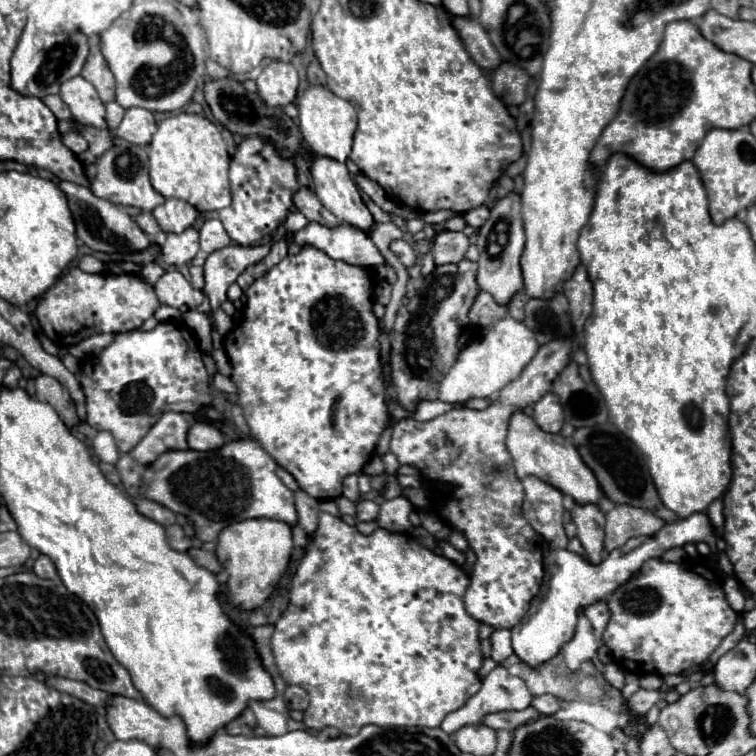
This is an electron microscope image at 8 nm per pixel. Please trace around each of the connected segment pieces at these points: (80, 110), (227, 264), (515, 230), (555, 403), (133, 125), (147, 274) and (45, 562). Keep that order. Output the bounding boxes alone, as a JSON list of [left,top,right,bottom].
[[60,76,108,128],[204,244,270,334],[478,196,524,304],[534,392,564,434],[116,108,156,146],[140,262,164,285],[34,556,58,578]]

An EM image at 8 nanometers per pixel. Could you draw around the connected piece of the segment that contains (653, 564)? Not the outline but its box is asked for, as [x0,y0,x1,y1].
[604,560,738,676]

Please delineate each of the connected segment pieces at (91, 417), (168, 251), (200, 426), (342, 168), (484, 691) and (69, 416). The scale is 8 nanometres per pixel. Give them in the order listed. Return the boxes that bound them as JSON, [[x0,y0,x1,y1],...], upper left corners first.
[[80,322,210,452],[158,228,200,264],[188,422,224,450],[312,156,376,234],[440,666,532,734],[36,374,80,428]]

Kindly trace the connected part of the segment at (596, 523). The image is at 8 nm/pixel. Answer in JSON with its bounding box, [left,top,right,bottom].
[572,506,604,564]

